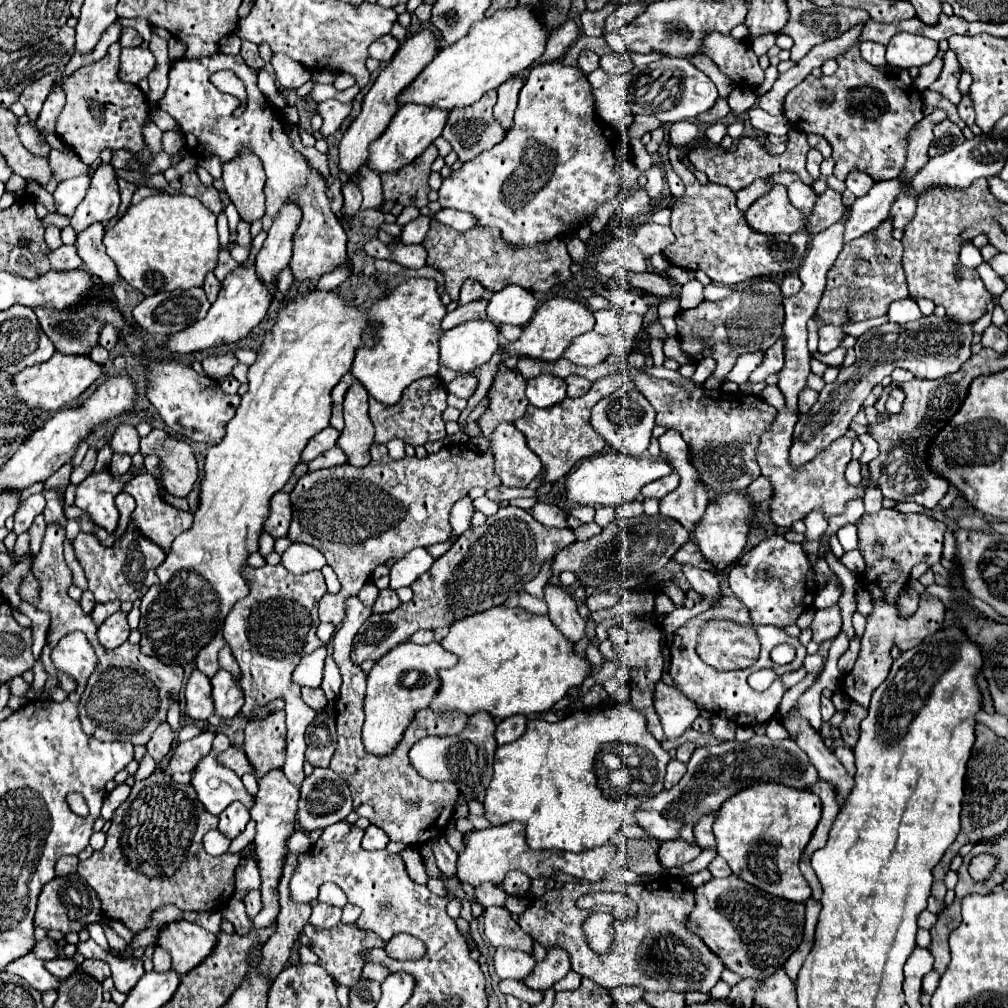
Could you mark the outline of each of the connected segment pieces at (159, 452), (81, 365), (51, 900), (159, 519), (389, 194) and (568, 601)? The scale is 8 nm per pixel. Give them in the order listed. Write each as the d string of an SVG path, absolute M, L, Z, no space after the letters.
M152 430L146 438L142 438L140 452L142 452L142 456L154 454L160 458L160 482L170 494L174 494L174 496L188 496L190 494L190 490L194 488L194 482L198 478L198 466L196 466L196 458L192 454L192 448L184 440L172 438L164 430Z
M54 352L52 360L44 364L36 364L32 368L24 368L24 372L18 372L12 380L12 388L16 392L16 400L24 404L26 408L34 410L58 410L78 398L88 386L92 386L102 376L102 366L92 362L88 356L66 356L60 352Z
M72 874L72 876L54 878L42 888L34 924L40 928L46 928L46 930L52 928L52 930L60 930L66 934L66 932L80 932L88 924L100 922L102 918L104 916L102 916L102 908L100 908L100 900L98 900L96 892L78 874Z
M140 474L130 480L124 492L132 494L136 500L136 510L132 512L134 524L144 532L152 542L160 544L160 548L168 550L176 534L184 532L192 524L192 512L178 510L166 504L156 494L156 478L150 474Z
M434 144L426 148L422 156L418 156L408 168L402 168L396 172L396 176L380 176L382 186L384 186L384 198L400 202L404 206L428 206L428 176L430 176L430 166L438 158L438 150Z
M546 584L544 600L548 604L548 616L552 624L570 640L580 642L586 636L586 620L578 614L578 604L560 586Z

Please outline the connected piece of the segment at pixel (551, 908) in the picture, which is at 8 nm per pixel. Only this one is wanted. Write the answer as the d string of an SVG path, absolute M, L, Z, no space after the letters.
M662 876L646 884L632 884L630 898L638 904L638 912L626 926L614 920L614 946L606 956L598 956L588 946L582 922L588 918L590 911L576 906L576 900L590 892L609 891L605 881L570 882L558 890L546 892L540 900L532 900L530 908L520 916L520 926L528 930L544 948L562 948L570 954L572 970L580 976L596 980L604 988L618 986L638 986L646 992L710 992L712 986L720 980L724 964L700 936L688 930L688 916L696 906L694 890L682 884L674 876Z

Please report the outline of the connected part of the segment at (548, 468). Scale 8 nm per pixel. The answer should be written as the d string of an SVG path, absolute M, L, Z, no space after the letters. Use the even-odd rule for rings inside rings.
M614 372L612 376L604 376L592 384L588 394L582 398L566 398L556 406L550 408L534 408L532 404L526 408L526 414L514 422L514 426L526 436L528 448L542 460L542 472L538 478L542 484L554 484L556 480L564 478L570 474L570 470L582 460L582 458L592 458L600 454L606 446L602 436L598 436L590 428L590 408L604 396L610 396L618 388L634 388L632 380L628 380L622 372Z

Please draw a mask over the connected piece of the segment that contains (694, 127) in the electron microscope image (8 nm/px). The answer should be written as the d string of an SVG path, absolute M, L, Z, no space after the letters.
M678 122L670 126L670 142L676 146L688 146L690 142L694 142L698 138L698 124L696 122Z

